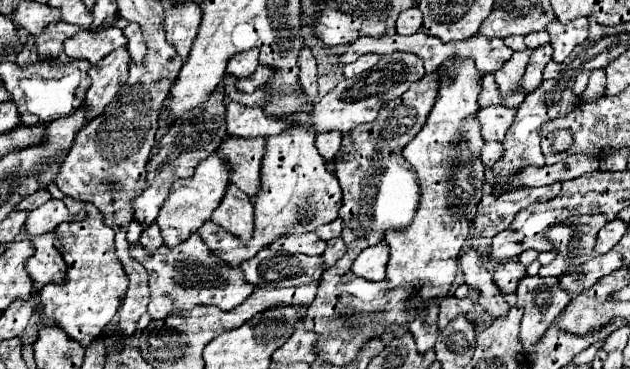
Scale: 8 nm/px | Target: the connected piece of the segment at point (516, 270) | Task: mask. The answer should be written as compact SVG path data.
M510 261L502 267L496 265L494 269L494 283L502 293L516 293L522 277L526 277L526 267L518 261Z

